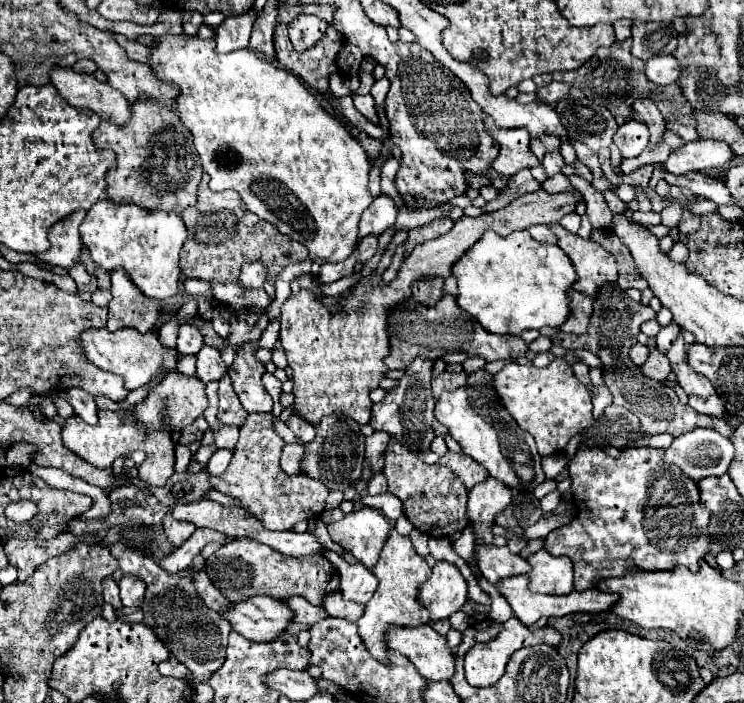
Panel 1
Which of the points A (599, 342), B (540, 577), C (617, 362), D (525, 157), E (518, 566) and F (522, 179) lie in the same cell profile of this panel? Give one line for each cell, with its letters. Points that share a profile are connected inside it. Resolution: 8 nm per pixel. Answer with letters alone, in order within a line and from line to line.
A C
B
D
E
F

